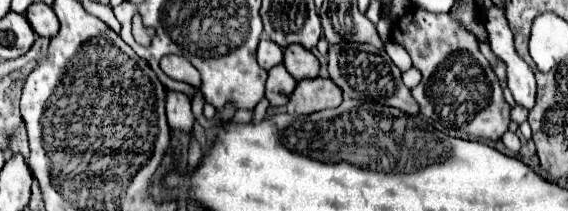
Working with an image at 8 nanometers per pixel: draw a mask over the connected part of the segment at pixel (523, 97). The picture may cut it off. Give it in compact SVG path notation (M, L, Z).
M508 28L508 40L502 38L502 44L500 44L500 40L494 40L494 54L498 54L498 58L506 64L508 88L510 88L516 104L524 106L526 110L532 110L534 100L536 100L534 72L522 58L518 58L510 28Z

